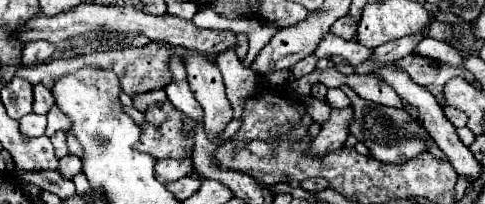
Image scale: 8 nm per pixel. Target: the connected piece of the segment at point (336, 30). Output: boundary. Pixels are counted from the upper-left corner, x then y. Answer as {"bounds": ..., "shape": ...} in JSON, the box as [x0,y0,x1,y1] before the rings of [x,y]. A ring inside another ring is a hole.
{"bounds":[330,16,356,40],"shape":[[[344,16],[344,18],[338,18],[338,20],[332,24],[330,32],[336,34],[336,36],[340,36],[340,38],[350,40],[352,34],[356,32],[356,24],[354,24],[354,20],[352,20],[350,16]]]}

